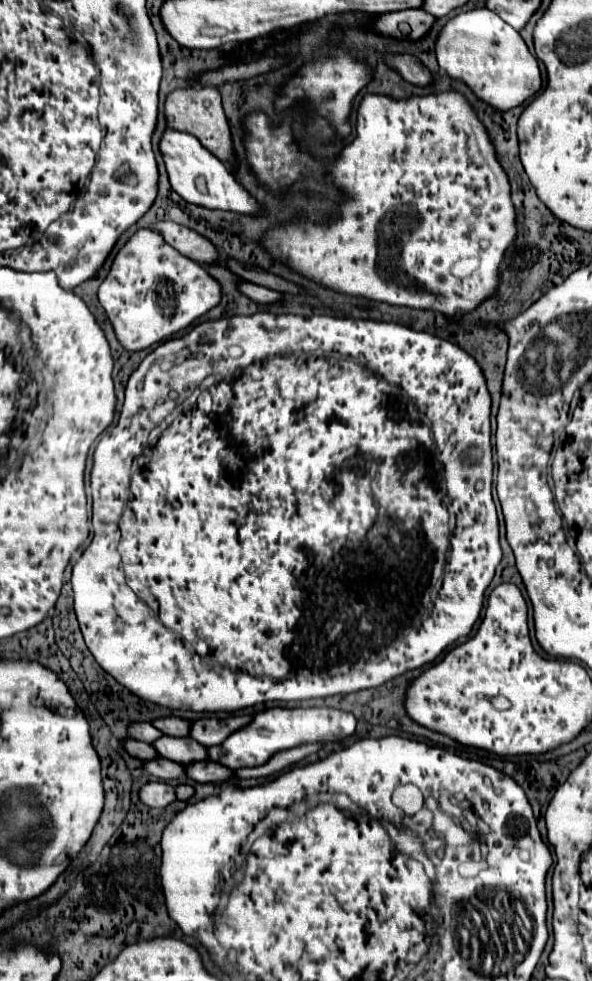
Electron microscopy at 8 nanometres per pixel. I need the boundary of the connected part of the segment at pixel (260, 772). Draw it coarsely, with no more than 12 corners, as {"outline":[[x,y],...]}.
{"outline":[[307,742],[283,750],[261,766],[235,770],[235,778],[261,778],[321,750],[323,744]]}

